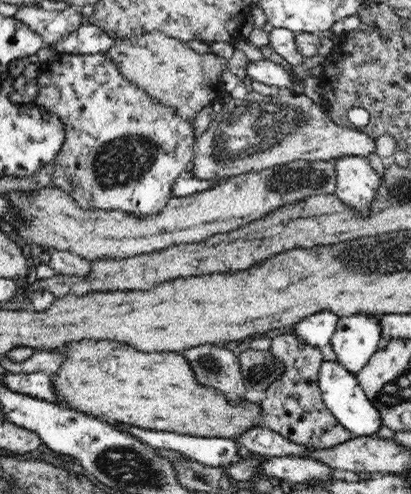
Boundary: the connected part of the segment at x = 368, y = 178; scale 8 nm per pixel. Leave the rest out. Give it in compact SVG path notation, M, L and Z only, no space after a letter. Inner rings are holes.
M344 157L336 162L338 180L335 196L364 219L372 212L372 204L381 179L365 157Z

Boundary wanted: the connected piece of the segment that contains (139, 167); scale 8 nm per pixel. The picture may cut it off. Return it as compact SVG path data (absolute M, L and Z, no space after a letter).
M102 53L98 54L58 54L54 60L43 66L35 81L40 85L38 97L33 100L40 108L45 108L58 115L63 122L66 132L66 140L56 156L54 162L54 186L60 187L74 198L76 203L85 210L122 210L136 216L152 216L160 213L167 206L167 201L172 197L172 184L184 171L189 170L196 149L196 140L192 131L192 122L176 115L172 107L166 107L162 103L154 103L152 98L140 87L128 82L128 79L120 73L118 67Z

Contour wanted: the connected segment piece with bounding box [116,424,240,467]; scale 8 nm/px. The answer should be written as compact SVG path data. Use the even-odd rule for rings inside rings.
M116 425L124 427L132 436L139 438L152 448L178 450L193 460L211 467L223 467L224 464L240 462L240 458L236 455L237 446L234 439L195 437L164 431L149 431L135 426Z

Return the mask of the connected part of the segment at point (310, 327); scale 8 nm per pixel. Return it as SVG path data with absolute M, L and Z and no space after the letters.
M332 312L311 314L293 324L290 327L291 332L287 333L292 333L302 343L322 350L323 346L330 344L338 320L339 318Z

